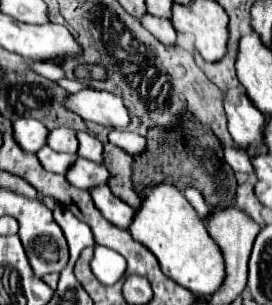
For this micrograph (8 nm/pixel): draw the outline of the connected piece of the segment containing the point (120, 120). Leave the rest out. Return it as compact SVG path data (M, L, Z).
M83 89L71 93L63 105L71 113L77 113L83 121L95 121L113 129L123 129L129 125L129 113L123 105L123 99L107 91Z

